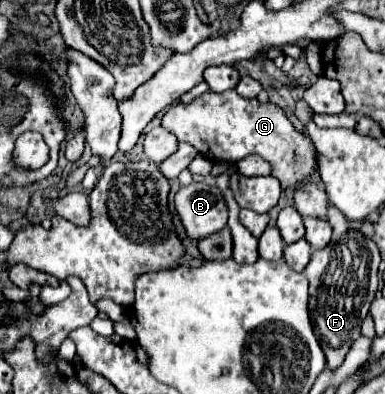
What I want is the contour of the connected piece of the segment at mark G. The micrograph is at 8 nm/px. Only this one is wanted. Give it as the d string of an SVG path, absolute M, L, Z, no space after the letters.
M207 91L201 97L195 97L191 103L177 103L163 115L161 125L173 131L179 141L193 145L213 163L237 163L247 155L261 155L271 163L271 173L281 181L283 187L297 187L297 183L307 181L317 165L313 143L309 143L305 133L295 131L277 105L261 105L257 99L245 99L235 91Z

